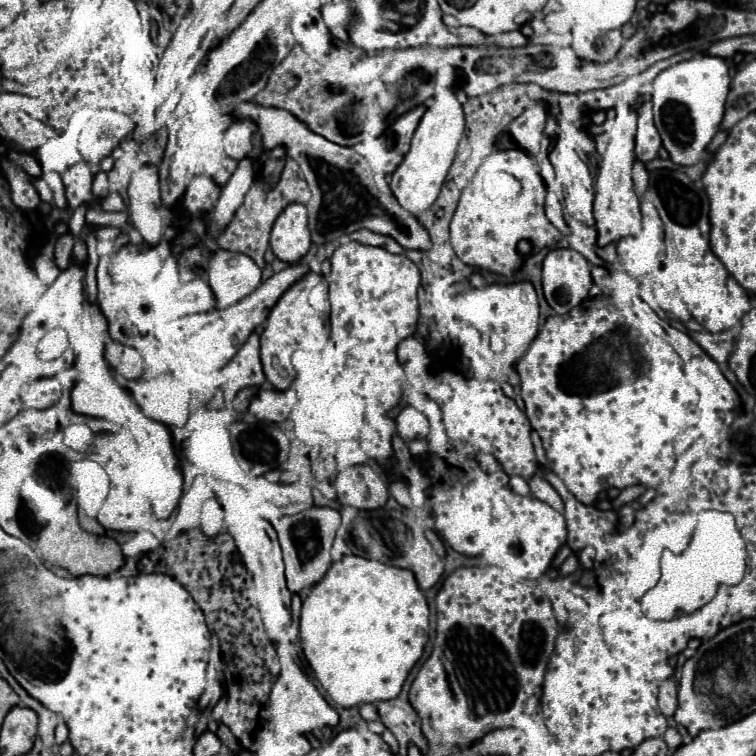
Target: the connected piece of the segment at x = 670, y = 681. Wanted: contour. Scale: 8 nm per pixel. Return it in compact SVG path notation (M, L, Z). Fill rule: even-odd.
M676 674L666 678L664 682L660 682L660 692L658 692L658 706L662 710L664 716L672 716L676 710Z

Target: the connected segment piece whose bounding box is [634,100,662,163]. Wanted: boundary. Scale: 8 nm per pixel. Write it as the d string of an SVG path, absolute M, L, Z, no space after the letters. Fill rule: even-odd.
M646 100L646 108L638 120L638 136L636 136L636 144L634 144L636 159L648 163L657 156L660 147L662 147L660 134L652 120L652 102Z

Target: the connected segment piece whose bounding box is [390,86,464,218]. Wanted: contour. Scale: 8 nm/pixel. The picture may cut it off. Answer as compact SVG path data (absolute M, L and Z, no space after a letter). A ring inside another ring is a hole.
M448 88L432 98L432 106L426 110L420 126L414 132L410 152L404 156L402 164L390 174L392 196L396 196L398 204L412 212L412 216L420 218L438 198L448 168L454 160L456 146L464 132L464 112L456 100L456 88Z

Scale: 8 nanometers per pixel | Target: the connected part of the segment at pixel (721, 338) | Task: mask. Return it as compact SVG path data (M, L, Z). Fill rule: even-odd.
M730 330L726 332L718 332L718 334L710 334L710 332L688 332L704 350L706 354L716 360L718 364L726 362L734 350L734 334Z

